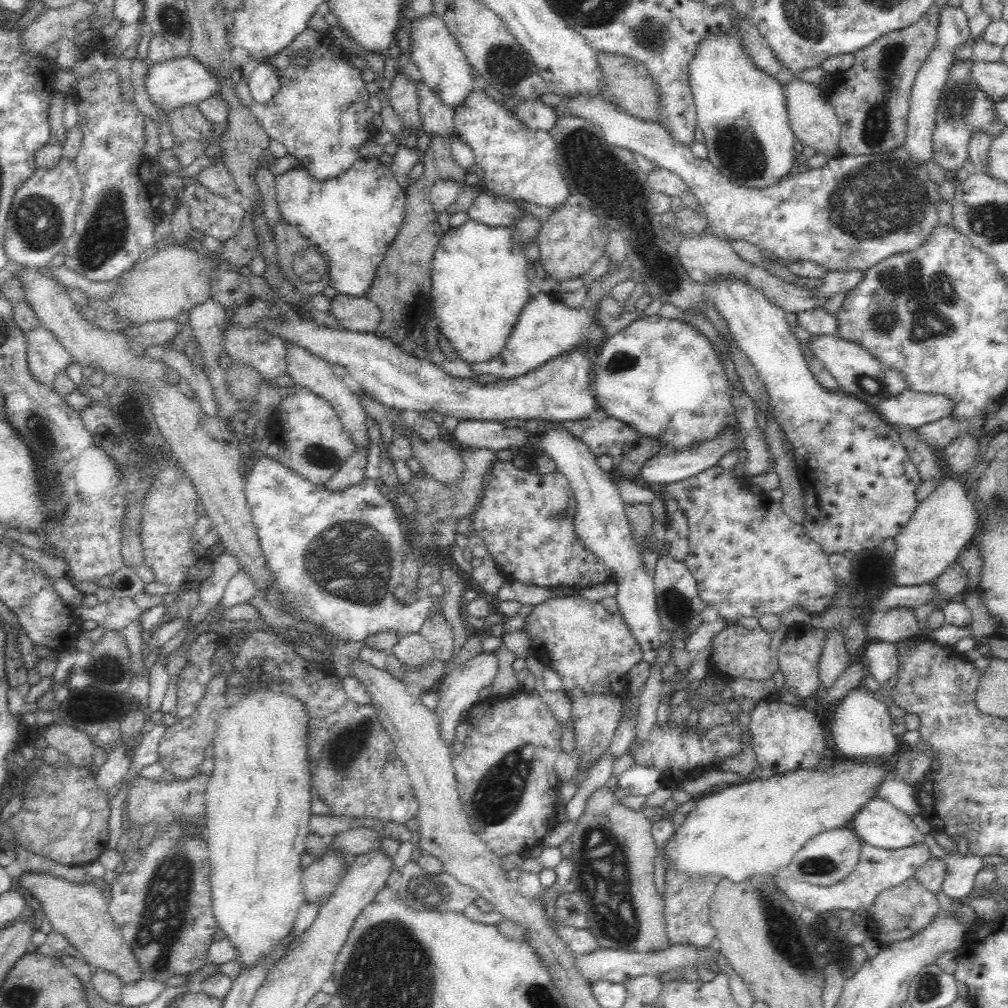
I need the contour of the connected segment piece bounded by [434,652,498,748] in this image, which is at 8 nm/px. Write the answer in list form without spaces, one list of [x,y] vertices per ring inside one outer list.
[[[480,653],[467,661],[462,661],[460,665],[454,667],[450,673],[443,677],[443,681],[436,691],[439,693],[439,701],[434,709],[439,733],[444,740],[444,745],[451,748],[456,740],[456,726],[464,719],[463,715],[467,711],[482,701],[479,692],[494,680],[498,668],[498,661],[494,653]]]

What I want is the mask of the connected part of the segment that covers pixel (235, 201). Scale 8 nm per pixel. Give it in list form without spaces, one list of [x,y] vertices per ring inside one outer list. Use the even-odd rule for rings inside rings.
[[[187,182],[179,201],[187,206],[190,226],[200,230],[204,235],[213,236],[224,242],[232,238],[243,225],[245,205],[237,196],[225,197],[213,193],[202,183]]]

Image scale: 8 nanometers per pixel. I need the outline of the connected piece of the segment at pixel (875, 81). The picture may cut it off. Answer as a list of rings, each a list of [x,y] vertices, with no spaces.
[[[932,5],[918,22],[906,28],[892,31],[877,38],[872,44],[862,50],[856,50],[854,65],[844,70],[844,84],[846,90],[832,90],[828,100],[835,110],[840,123],[840,152],[848,156],[867,154],[884,154],[901,146],[907,135],[907,118],[909,115],[912,86],[915,78],[923,66],[928,54],[936,46],[936,32],[940,24],[940,10],[942,5]]]

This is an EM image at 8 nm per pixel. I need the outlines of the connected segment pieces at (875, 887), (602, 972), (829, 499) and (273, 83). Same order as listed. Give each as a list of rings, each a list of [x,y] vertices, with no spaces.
[[[862,841],[860,846],[860,860],[856,868],[852,870],[847,878],[836,884],[822,887],[811,883],[801,882],[794,878],[777,878],[777,888],[782,894],[786,894],[794,905],[801,910],[810,908],[814,912],[836,911],[838,909],[848,909],[851,911],[868,910],[880,892],[894,888],[908,881],[908,878],[916,875],[916,870],[920,868],[928,859],[932,857],[930,847],[926,842],[916,843],[896,850],[886,850]]]
[[[717,943],[706,948],[696,948],[691,944],[671,944],[664,950],[652,950],[652,952],[632,952],[631,950],[616,950],[600,947],[591,953],[574,954],[575,967],[579,975],[590,985],[598,980],[606,982],[623,983],[624,981],[642,975],[660,976],[666,971],[686,968],[689,965],[697,968],[704,964],[711,967],[710,962],[716,960],[717,953],[720,952]]]
[[[721,279],[720,281],[704,282],[706,292],[708,295],[707,300],[712,300],[715,303],[716,309],[723,315],[725,322],[728,324],[729,330],[733,337],[733,340],[737,343],[737,346],[746,354],[748,359],[752,361],[757,373],[760,375],[762,382],[764,382],[768,395],[770,395],[770,401],[772,402],[772,410],[774,412],[773,418],[779,424],[786,440],[790,442],[792,446],[792,454],[794,454],[793,461],[796,465],[797,475],[799,476],[802,496],[803,496],[803,509],[805,512],[805,519],[801,522],[806,534],[814,542],[820,545],[820,549],[827,555],[830,554],[844,554],[846,551],[850,551],[859,557],[862,550],[872,550],[878,548],[886,538],[895,538],[896,534],[900,534],[900,530],[904,530],[904,526],[910,522],[914,510],[919,505],[916,501],[916,487],[921,483],[920,475],[916,465],[911,461],[908,456],[907,450],[904,448],[901,441],[898,429],[894,425],[884,421],[884,417],[880,417],[874,410],[874,406],[868,405],[866,402],[859,400],[852,394],[846,394],[842,389],[828,390],[820,387],[818,381],[812,376],[812,371],[808,368],[805,356],[801,348],[799,347],[798,340],[792,333],[792,327],[788,325],[786,319],[786,311],[780,309],[780,307],[772,304],[768,301],[764,295],[757,289],[754,289],[746,282],[736,281],[736,279]]]
[[[259,63],[248,76],[249,86],[254,102],[266,104],[280,90],[280,78],[272,63]]]

